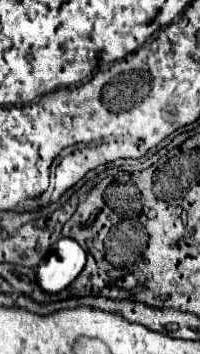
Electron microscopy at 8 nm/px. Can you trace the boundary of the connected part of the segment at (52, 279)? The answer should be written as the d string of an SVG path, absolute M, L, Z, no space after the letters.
M60 238L52 244L50 252L42 258L36 268L38 284L42 290L56 294L64 290L84 268L86 252L82 246L72 238Z

